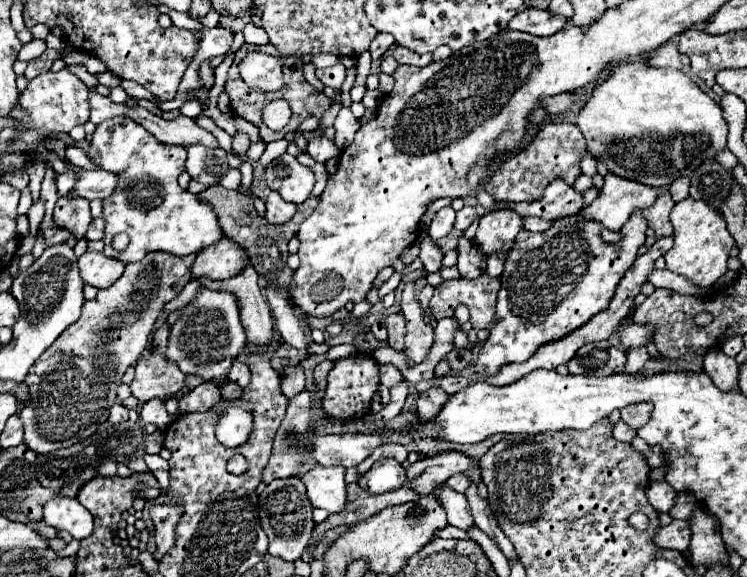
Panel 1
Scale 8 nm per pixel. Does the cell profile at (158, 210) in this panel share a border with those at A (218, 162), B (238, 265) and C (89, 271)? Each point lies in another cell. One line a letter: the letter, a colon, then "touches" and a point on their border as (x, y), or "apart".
A: touches (184, 159)
B: touches (212, 244)
C: touches (112, 258)

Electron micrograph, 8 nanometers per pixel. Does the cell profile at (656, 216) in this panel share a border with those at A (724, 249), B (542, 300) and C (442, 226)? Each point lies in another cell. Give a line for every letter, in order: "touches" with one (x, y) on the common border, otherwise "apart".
A: touches (670, 220)
B: touches (644, 219)
C: apart

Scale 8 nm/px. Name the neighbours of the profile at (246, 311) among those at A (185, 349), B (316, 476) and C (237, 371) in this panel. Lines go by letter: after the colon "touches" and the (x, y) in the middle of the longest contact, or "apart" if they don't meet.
A: touches (238, 306)
B: apart
C: apart

